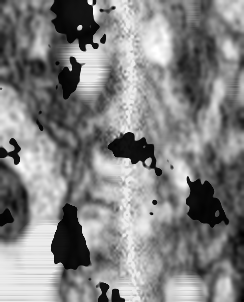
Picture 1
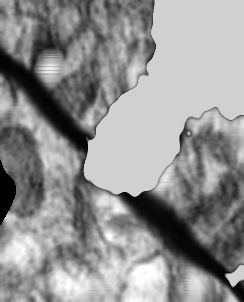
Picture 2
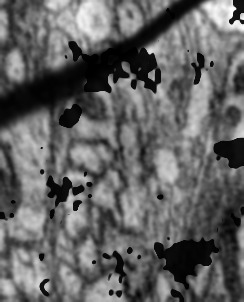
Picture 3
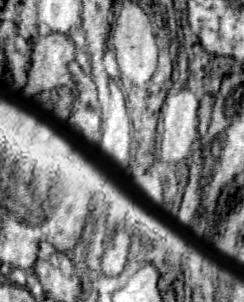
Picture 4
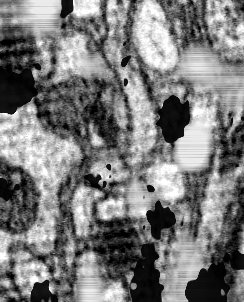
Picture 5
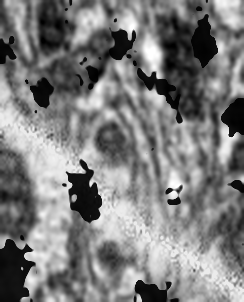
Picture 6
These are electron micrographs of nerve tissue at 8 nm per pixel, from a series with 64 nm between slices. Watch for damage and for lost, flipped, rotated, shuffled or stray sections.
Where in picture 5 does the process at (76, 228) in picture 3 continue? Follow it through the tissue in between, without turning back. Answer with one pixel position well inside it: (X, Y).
(84, 197)

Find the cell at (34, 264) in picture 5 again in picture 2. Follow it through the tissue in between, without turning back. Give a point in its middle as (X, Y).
(75, 292)

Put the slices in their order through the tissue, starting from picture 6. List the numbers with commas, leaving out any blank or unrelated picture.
6, 2, 1, 3, 4, 5

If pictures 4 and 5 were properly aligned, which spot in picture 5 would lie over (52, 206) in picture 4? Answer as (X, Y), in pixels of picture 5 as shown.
(28, 216)

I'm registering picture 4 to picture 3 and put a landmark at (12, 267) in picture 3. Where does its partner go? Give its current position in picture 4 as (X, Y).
(45, 278)

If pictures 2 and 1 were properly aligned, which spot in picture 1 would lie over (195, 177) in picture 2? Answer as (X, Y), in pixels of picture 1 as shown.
(219, 142)

